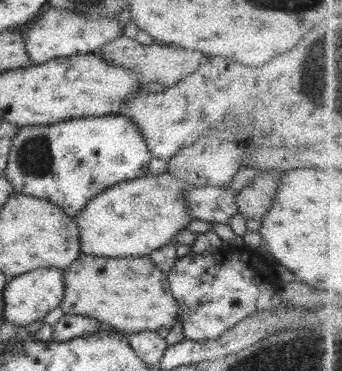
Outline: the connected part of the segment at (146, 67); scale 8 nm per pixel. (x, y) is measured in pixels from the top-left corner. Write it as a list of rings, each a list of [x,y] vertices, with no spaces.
[[[124,35],[104,44],[96,52],[96,55],[110,64],[116,64],[126,70],[131,70],[137,75],[137,81],[142,86],[146,86],[148,82],[158,82],[158,84],[166,87],[174,86],[192,72],[196,72],[198,66],[206,60],[206,56],[202,52],[190,52],[190,50],[182,50],[182,48],[160,46],[159,43],[142,45]]]

